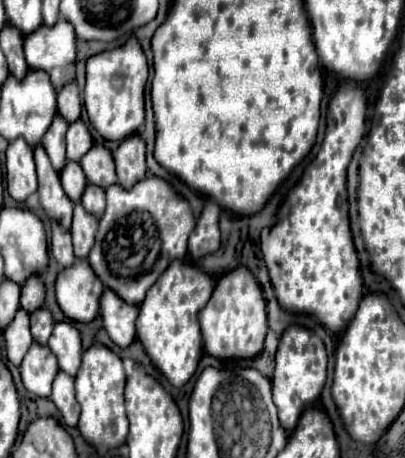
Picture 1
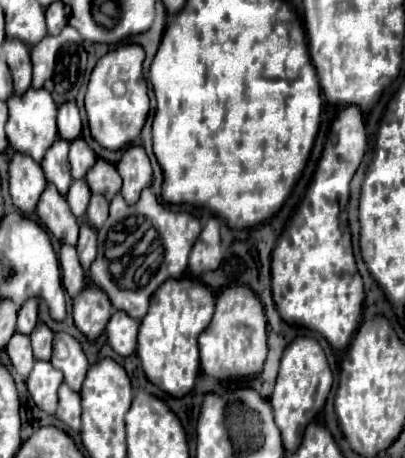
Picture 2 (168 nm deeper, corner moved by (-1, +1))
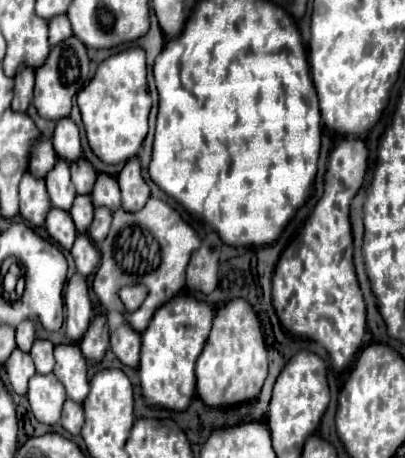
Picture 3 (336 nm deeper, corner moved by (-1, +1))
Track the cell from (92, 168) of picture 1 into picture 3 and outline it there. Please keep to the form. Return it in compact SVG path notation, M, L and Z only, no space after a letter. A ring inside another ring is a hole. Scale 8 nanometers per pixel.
M100 174L96 184L94 184L94 192L90 194L90 198L92 198L94 206L104 206L104 208L116 212L120 208L118 182L108 174Z

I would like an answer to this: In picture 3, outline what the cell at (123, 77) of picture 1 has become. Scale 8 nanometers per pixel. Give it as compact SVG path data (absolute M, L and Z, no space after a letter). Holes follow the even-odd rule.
M130 48L100 62L94 78L78 92L76 102L82 112L88 144L104 164L112 166L134 158L148 134L148 116L152 108L144 50Z

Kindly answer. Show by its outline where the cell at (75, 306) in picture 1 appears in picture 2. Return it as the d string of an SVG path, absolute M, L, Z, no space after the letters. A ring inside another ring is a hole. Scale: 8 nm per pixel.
M86 284L84 290L72 300L74 324L82 334L86 334L88 340L94 340L102 334L112 316L112 310L114 308L106 292L102 292L102 288L96 284Z

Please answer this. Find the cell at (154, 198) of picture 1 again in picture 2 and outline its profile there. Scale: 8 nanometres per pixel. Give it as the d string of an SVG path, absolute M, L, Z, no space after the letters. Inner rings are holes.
M152 186L142 190L136 204L126 204L122 194L110 202L110 216L98 230L98 256L90 266L90 278L100 286L114 308L122 308L136 320L148 310L150 294L168 278L186 274L188 252L194 246L202 226L200 220L188 212L170 212L156 200Z

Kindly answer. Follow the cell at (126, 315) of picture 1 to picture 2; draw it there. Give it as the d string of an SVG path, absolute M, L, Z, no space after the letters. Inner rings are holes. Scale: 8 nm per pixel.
M114 310L108 326L108 342L120 356L130 356L136 350L136 334L138 334L138 320L128 316L122 310Z

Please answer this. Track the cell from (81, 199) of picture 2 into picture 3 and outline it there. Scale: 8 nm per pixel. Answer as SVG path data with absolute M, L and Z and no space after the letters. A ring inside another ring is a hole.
M76 196L74 204L72 204L72 210L70 210L70 216L72 216L74 224L76 224L78 234L86 234L92 220L94 220L92 200L88 196Z

